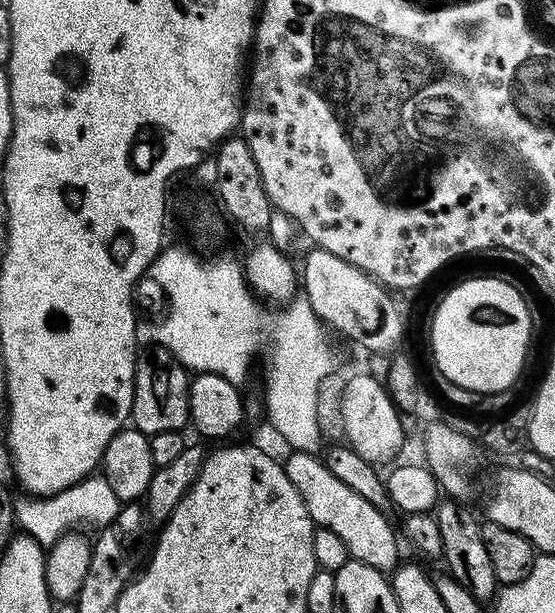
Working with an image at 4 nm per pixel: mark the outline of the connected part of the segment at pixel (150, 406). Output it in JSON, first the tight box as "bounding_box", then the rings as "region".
{"bounding_box":[130,346,190,437],"region":[[[152,346],[147,350],[149,352],[141,351],[136,358],[136,373],[134,374],[134,398],[132,399],[132,415],[130,417],[131,423],[134,425],[134,428],[142,433],[145,436],[150,437],[154,434],[158,434],[159,432],[165,432],[166,430],[174,430],[175,432],[181,431],[185,425],[189,423],[190,417],[188,414],[188,386],[190,383],[190,372],[183,365],[176,360],[174,354],[168,351],[165,348]]]}

